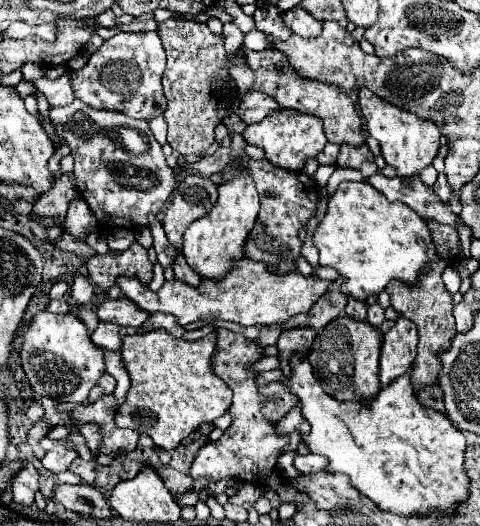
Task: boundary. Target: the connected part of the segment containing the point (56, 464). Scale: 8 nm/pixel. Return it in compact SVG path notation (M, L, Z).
M55 446L53 450L49 450L49 452L43 456L41 464L43 464L49 472L59 474L59 472L65 472L75 458L77 458L77 452L75 452L75 450L67 448L67 446Z

